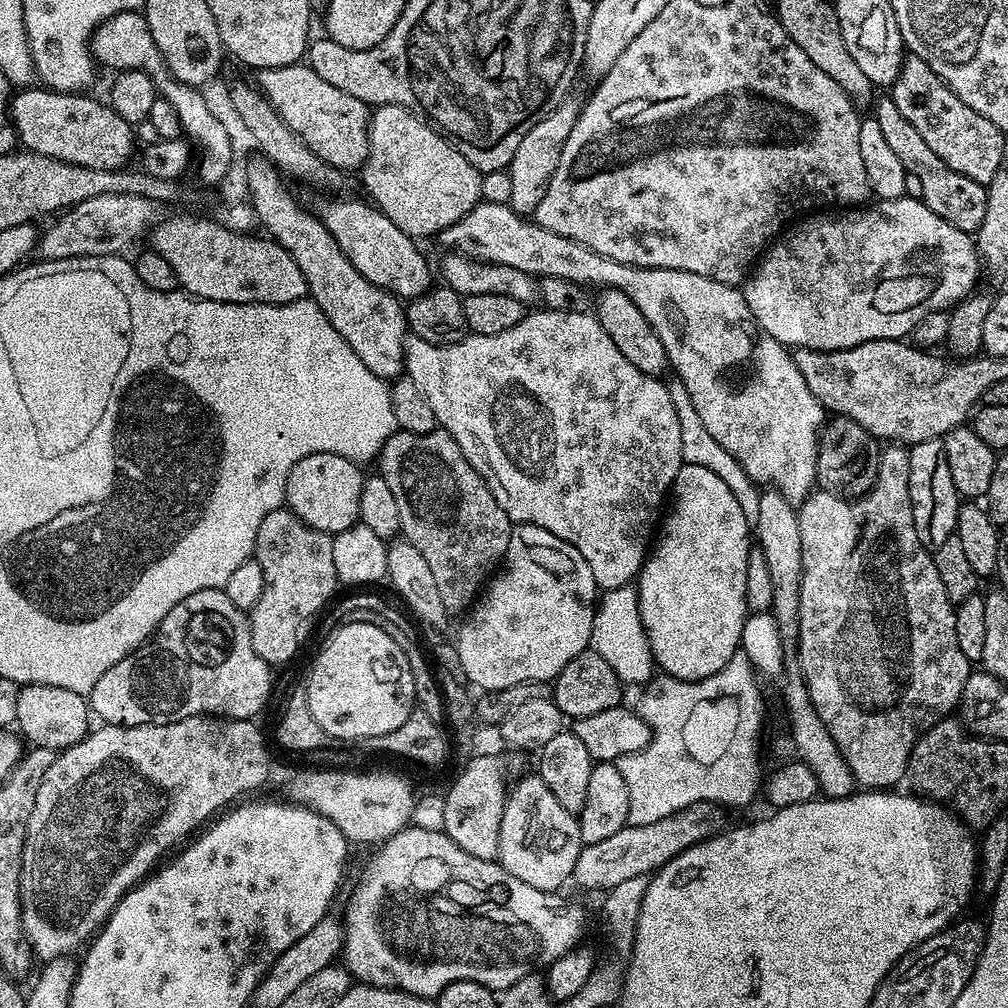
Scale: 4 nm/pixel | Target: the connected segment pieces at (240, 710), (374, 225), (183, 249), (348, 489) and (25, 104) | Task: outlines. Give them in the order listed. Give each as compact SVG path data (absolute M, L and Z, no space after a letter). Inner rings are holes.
M198 590L190 598L182 598L140 647L122 662L114 662L90 693L90 708L101 716L104 724L120 724L124 728L143 724L169 724L191 716L226 716L229 720L252 720L264 708L272 692L273 669L254 650L252 621L245 609L234 606L223 590Z
M367 199L328 200L318 209L320 221L334 236L334 242L354 262L354 270L374 282L374 286L384 288L401 301L407 302L433 287L434 280L428 273L428 260L416 249L417 241L406 235L390 218L386 218Z
M171 216L151 229L150 248L170 262L174 274L178 274L180 288L187 295L198 300L231 304L285 304L308 296L308 283L306 278L302 278L302 270L298 270L298 262L294 262L294 258L290 258L290 254L275 240L255 240L255 235L224 228L215 218L208 217L207 220L204 216Z
M319 452L304 456L290 470L284 487L284 504L306 526L319 532L335 534L358 523L360 511L358 502L362 502L362 486L366 476L361 465L338 454Z
M24 86L20 92L11 97L10 115L12 125L16 127L17 141L27 151L37 152L67 164L76 164L79 168L111 168L120 170L132 156L132 147L137 147L138 141L134 135L133 125L126 123L114 109L111 103L95 100L92 94L77 94L74 92L54 92L47 86Z

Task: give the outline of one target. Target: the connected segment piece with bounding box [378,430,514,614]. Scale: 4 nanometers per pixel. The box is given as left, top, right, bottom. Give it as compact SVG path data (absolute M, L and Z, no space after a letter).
M399 430L382 446L378 457L378 474L390 486L395 500L398 502L398 518L403 539L414 542L416 549L426 558L430 571L434 573L434 583L438 585L438 595L442 598L442 606L450 614L464 614L471 609L479 597L486 581L497 571L503 561L510 534L514 527L511 520L498 506L490 486L470 466L466 454L462 454L462 446L454 442L454 438L443 430L430 434L410 434Z

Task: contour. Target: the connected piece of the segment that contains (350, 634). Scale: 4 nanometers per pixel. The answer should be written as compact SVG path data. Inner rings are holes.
M352 624L333 627L306 676L309 710L333 741L360 740L398 730L417 707L418 693L406 654L378 626Z

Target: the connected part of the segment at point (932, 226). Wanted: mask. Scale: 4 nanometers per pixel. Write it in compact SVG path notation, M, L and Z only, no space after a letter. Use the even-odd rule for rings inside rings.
M906 195L851 210L808 214L797 219L788 231L760 256L742 291L760 328L779 344L793 349L833 352L875 340L904 340L926 314L959 304L977 287L976 279L982 276L975 239L950 226L946 218L938 218L923 200Z

